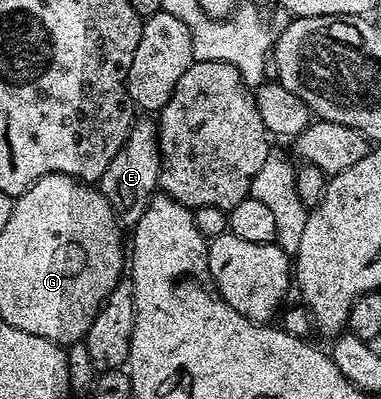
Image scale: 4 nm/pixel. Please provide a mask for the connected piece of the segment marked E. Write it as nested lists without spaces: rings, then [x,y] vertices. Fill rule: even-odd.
[[[140,118],[133,122],[124,147],[118,149],[114,161],[106,165],[106,173],[102,173],[98,181],[98,189],[116,212],[119,222],[124,225],[135,225],[138,217],[142,217],[146,205],[157,194],[160,181],[160,133],[157,124],[148,120],[151,118]]]

